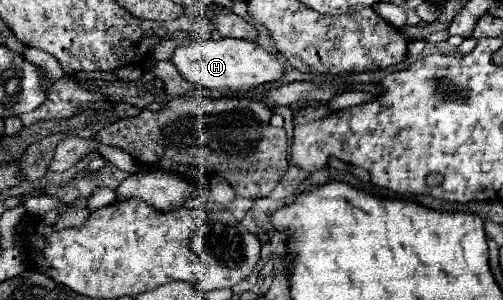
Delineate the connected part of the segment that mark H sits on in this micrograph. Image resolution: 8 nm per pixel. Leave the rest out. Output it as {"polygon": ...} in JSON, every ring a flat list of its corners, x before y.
{"polygon":[[208,39,208,41,196,41,184,47,178,47,174,51,172,63,176,65,178,73,212,91,234,91,234,93,244,93,244,91,254,91,258,87,264,87,268,83,274,83,282,77,286,65,270,51,262,49,254,41,244,41,244,39]]}

